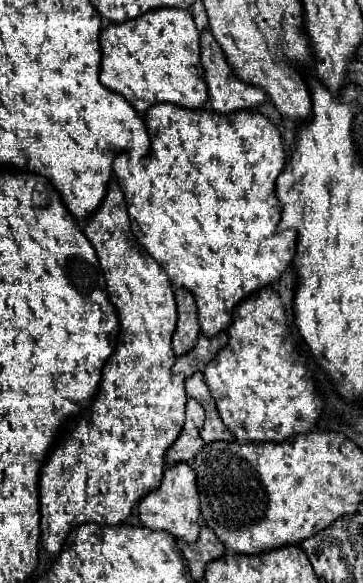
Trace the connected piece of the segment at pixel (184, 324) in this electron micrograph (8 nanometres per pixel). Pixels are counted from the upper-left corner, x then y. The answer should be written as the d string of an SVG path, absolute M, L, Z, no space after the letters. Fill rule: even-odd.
M178 287L174 289L174 295L178 303L178 325L172 335L172 349L176 355L182 355L190 351L190 347L194 347L200 335L200 325L198 325L198 313L192 293L184 287Z

